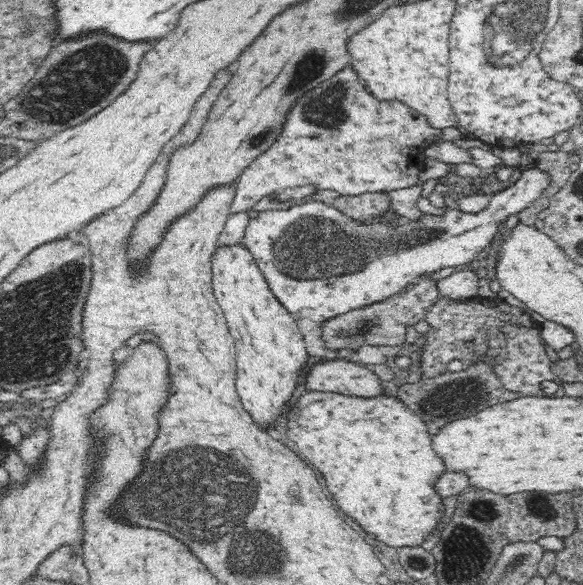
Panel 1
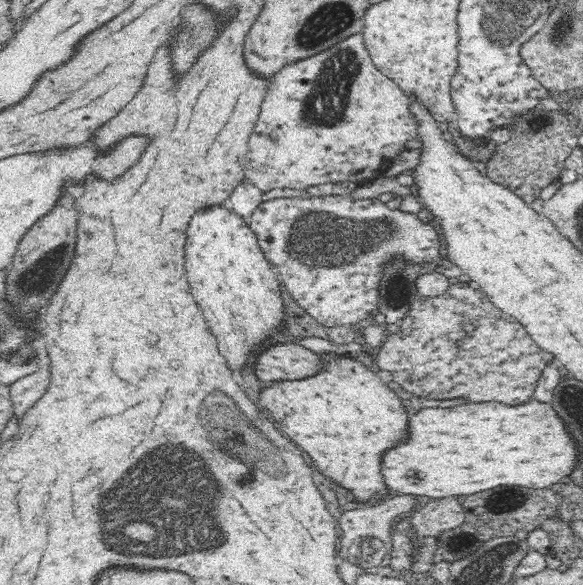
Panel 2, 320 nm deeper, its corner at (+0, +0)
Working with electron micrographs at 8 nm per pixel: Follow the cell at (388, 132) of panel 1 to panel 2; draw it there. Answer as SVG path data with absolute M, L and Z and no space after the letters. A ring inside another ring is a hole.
M354 34L314 56L290 62L274 76L262 104L260 120L250 136L250 151L242 164L242 182L252 183L265 193L273 188L300 190L328 182L376 180L404 151L404 144L417 137L418 126L410 113L408 98L372 64L364 36Z

